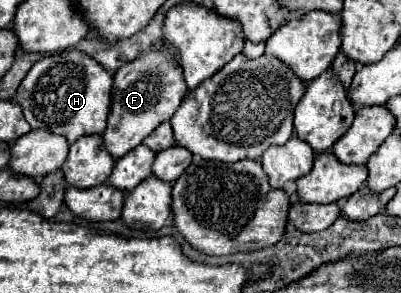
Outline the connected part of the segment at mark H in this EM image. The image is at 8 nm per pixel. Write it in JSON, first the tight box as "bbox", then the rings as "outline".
{"bbox":[16,50,112,144],"outline":[[[64,50],[38,60],[16,92],[16,102],[22,106],[22,114],[32,128],[44,128],[52,134],[66,136],[68,144],[86,134],[102,134],[106,130],[106,118],[110,112],[110,96],[112,96],[112,74],[102,68],[94,58],[78,50]]]}

